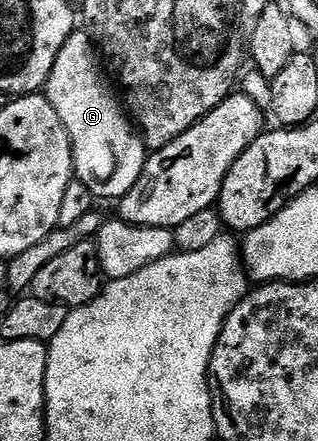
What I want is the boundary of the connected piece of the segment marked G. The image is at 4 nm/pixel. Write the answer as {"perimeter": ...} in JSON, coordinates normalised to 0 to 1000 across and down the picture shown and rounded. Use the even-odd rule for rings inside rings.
{"perimeter":[[[236,70],[211,98],[198,98],[138,209],[223,315],[239,408],[261,413],[292,435],[296,449],[377,451],[425,424],[456,376],[462,340],[371,213],[368,220],[355,213],[358,195],[330,186],[318,147],[324,138],[289,82],[267,70]]]}

